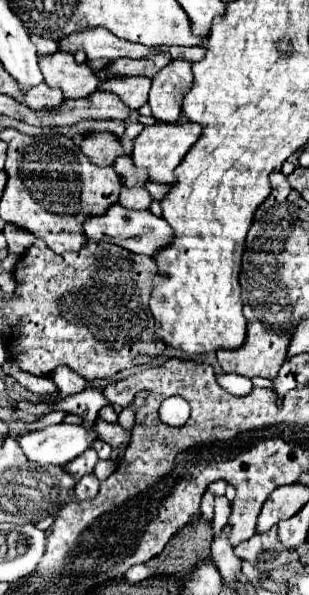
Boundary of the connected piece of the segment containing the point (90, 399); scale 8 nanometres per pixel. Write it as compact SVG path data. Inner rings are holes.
M86 388L84 392L80 394L74 394L74 396L66 396L62 400L48 404L48 410L56 411L62 410L64 412L70 412L70 414L76 414L80 416L84 422L82 426L92 426L92 422L98 418L98 410L102 406L110 404L108 398L104 396L104 392L100 388Z

